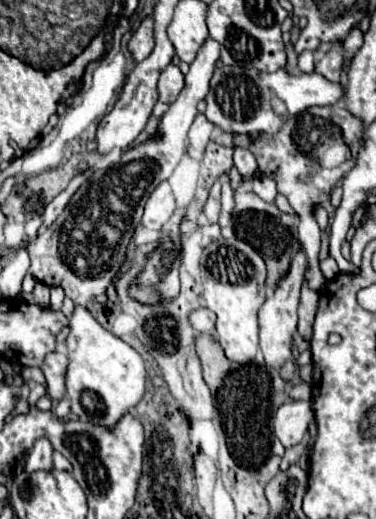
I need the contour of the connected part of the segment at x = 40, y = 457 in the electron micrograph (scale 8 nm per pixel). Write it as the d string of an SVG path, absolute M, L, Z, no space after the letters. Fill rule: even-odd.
M37 439L35 445L31 447L29 457L27 457L25 471L27 471L27 473L39 471L39 469L43 469L43 471L51 471L51 467L53 467L51 455L53 455L53 445L51 445L47 439Z

